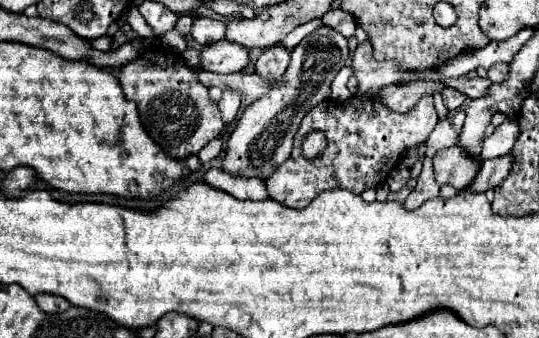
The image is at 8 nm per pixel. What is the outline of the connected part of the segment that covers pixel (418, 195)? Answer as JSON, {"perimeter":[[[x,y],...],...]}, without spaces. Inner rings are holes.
{"perimeter":[[[425,156],[423,170],[421,170],[421,174],[419,174],[419,178],[417,178],[417,186],[415,186],[415,190],[407,196],[407,200],[405,200],[403,206],[405,206],[407,210],[415,210],[415,208],[419,208],[423,202],[439,196],[439,188],[441,188],[441,186],[437,184],[437,180],[435,180],[435,176],[433,176],[431,158]]]}

